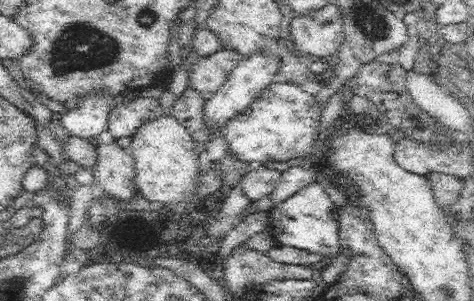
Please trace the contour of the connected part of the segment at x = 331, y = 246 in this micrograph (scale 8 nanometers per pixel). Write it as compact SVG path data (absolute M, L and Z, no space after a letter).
M312 183L270 209L269 233L276 245L291 246L322 257L334 258L342 251L338 238L338 208L322 185Z

